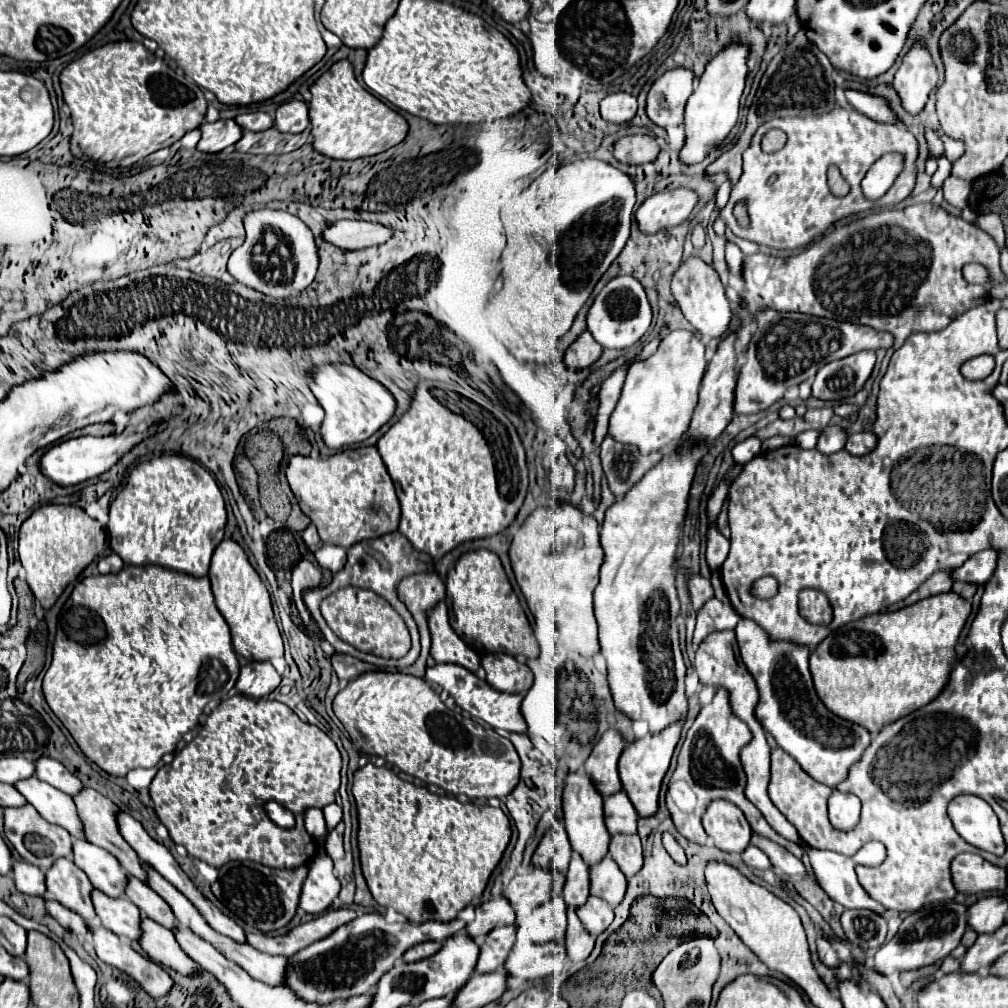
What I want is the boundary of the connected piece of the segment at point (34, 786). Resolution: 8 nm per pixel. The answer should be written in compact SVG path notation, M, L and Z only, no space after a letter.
M32 777L32 779L24 779L18 781L14 785L30 805L34 805L34 809L48 821L54 825L64 827L74 839L82 839L86 841L86 837L82 835L82 821L78 819L78 811L74 807L74 801L58 791L56 787Z

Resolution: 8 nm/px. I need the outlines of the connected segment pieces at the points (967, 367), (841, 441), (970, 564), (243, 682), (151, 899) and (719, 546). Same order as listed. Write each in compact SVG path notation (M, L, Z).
M980 355L970 359L968 363L962 363L962 375L968 379L982 379L990 375L994 369L994 357L992 355Z
M830 425L830 427L824 427L820 429L820 437L818 437L818 451L830 455L830 453L836 453L840 449L844 449L848 441L848 433L844 427L840 425Z
M988 549L988 551L980 551L976 555L972 555L962 569L954 569L950 573L950 577L954 581L964 581L964 583L974 583L974 585L982 585L990 579L990 575L994 573L994 565L996 565L996 551Z
M246 663L240 669L240 677L236 681L236 689L246 697L268 697L278 685L282 677L272 667L272 663Z
M130 877L128 887L126 887L126 895L132 903L136 903L136 907L140 911L144 911L146 917L154 919L162 927L166 927L170 931L174 931L178 927L170 907L166 907L166 903L162 903L162 897L154 895L154 891L150 891L150 887L146 887L142 881Z
M712 525L708 531L708 549L706 549L706 561L708 561L710 571L720 571L720 567L728 555L728 549L730 549L730 541L724 539L718 533L718 529Z

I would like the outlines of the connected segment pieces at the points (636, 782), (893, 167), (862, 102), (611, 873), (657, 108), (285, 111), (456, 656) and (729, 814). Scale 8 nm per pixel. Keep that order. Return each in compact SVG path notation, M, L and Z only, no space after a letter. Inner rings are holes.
M687 712L682 721L678 721L669 725L664 731L658 735L646 735L638 741L632 741L624 747L620 759L618 759L618 775L622 779L622 789L626 791L628 799L632 801L634 809L638 811L640 817L646 815L654 815L654 811L658 811L658 791L660 791L660 783L662 777L668 771L670 765L670 757L672 751L676 747L680 738L680 733L687 718Z
M884 155L882 159L878 159L870 167L866 177L862 179L864 195L868 199L882 197L888 191L888 187L894 183L900 169L902 169L902 157L900 155Z
M846 91L846 99L860 111L864 113L866 117L874 119L874 121L880 121L880 123L896 123L894 119L894 113L890 111L890 107L874 97L874 95L868 95L868 93L860 93L860 91Z
M610 855L590 869L590 895L600 895L600 899L606 899L610 907L616 907L624 899L624 891L626 877L610 859Z
M674 67L652 83L646 113L658 127L684 123L684 105L692 95L692 81L694 73L690 69Z
M288 101L276 109L274 127L282 133L302 133L310 125L308 105L304 101Z
M432 607L428 625L432 631L432 657L436 663L462 665L472 673L480 669L480 657L476 651L472 651L450 627L446 607Z
M712 801L702 817L702 825L720 851L742 853L750 843L752 829L744 813L730 801Z

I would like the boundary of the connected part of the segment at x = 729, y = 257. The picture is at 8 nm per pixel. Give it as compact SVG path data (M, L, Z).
M726 243L726 263L732 275L736 275L738 279L742 279L742 263L744 263L744 255L742 251L734 245L734 243Z

